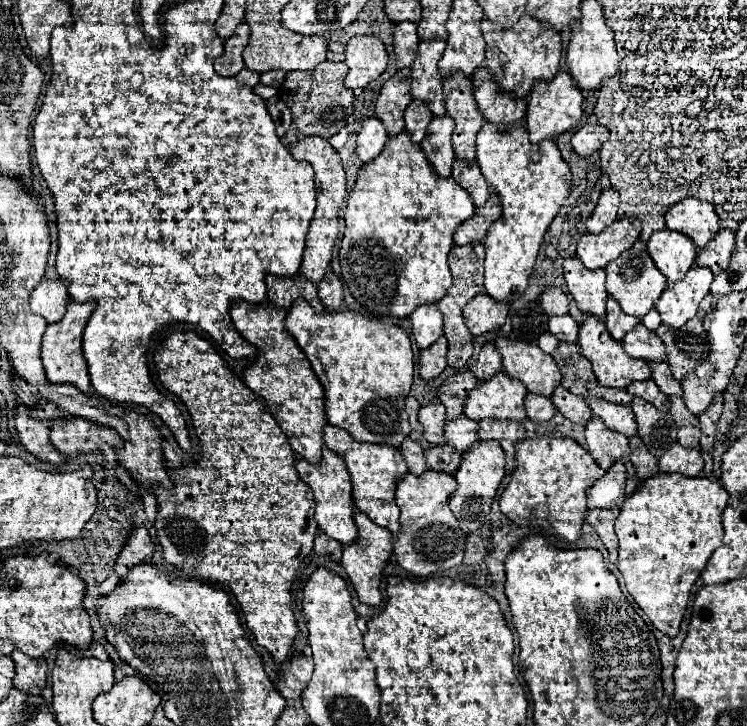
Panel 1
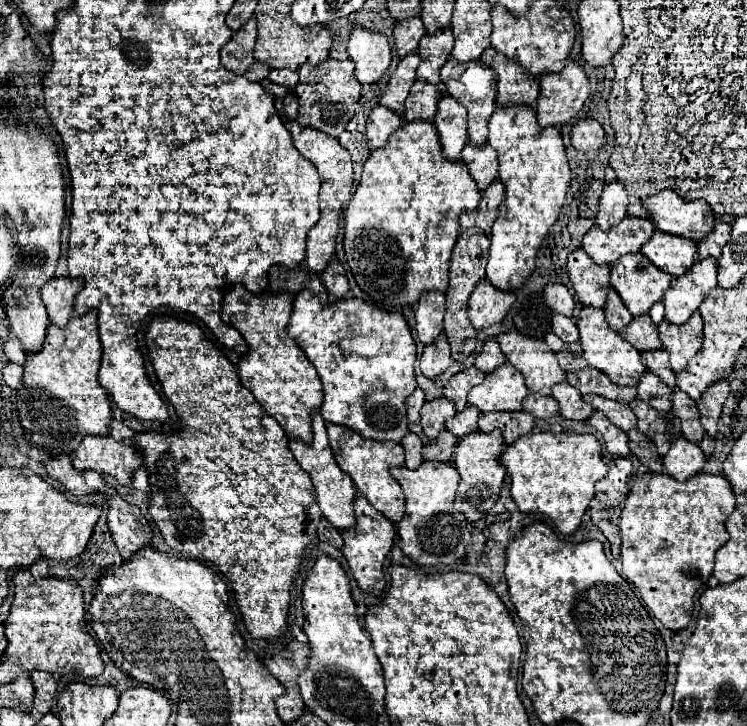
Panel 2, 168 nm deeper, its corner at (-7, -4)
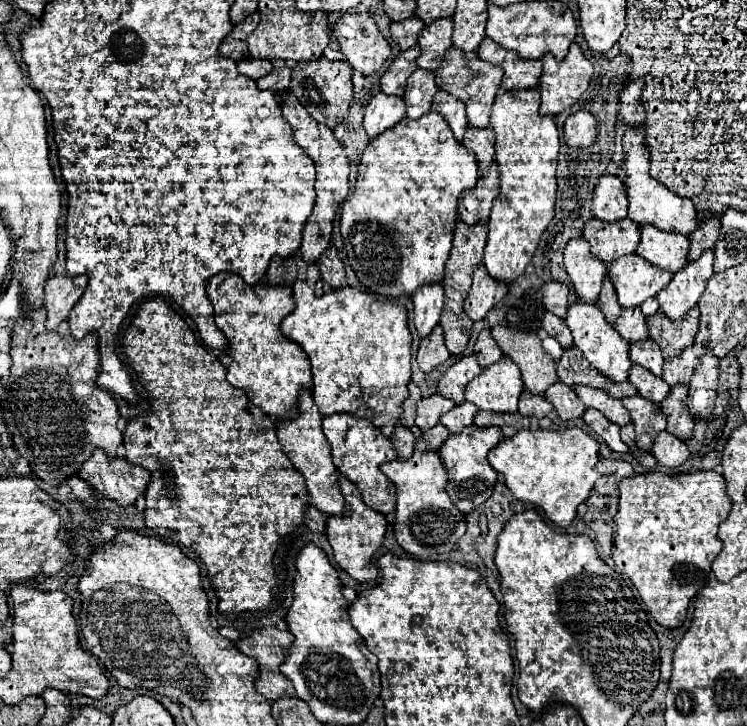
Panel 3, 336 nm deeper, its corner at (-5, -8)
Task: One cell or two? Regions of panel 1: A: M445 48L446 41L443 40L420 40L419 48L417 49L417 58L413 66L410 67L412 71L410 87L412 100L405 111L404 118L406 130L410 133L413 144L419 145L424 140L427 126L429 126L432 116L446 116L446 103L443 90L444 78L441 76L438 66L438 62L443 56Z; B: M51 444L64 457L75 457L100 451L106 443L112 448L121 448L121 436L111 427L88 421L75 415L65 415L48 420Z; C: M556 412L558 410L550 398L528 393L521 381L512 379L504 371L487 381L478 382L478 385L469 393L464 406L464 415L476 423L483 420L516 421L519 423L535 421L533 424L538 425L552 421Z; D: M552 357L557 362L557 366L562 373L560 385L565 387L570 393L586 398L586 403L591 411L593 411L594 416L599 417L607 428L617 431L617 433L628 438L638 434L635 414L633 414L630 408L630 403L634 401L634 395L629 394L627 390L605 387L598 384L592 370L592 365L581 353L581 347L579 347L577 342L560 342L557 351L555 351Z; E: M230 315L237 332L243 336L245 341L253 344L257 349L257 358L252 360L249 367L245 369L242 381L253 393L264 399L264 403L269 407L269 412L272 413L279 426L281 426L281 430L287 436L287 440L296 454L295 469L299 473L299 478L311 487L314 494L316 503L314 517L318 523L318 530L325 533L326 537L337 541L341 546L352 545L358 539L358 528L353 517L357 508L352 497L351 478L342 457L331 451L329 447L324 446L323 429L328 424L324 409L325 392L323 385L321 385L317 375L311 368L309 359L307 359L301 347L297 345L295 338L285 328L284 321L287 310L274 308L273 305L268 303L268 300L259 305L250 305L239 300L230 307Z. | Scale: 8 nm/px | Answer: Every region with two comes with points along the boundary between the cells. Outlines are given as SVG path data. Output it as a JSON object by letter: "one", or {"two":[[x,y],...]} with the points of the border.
{"A":{"two":[[412,98],[415,97],[421,100],[432,115]]},"B":"one","C":{"two":[[528,394],[524,397],[523,402],[528,420]]},"D":{"two":[[586,398],[594,396],[629,406]]},"E":{"two":[[324,446],[321,450],[321,458],[316,464],[299,457],[297,459]]}}

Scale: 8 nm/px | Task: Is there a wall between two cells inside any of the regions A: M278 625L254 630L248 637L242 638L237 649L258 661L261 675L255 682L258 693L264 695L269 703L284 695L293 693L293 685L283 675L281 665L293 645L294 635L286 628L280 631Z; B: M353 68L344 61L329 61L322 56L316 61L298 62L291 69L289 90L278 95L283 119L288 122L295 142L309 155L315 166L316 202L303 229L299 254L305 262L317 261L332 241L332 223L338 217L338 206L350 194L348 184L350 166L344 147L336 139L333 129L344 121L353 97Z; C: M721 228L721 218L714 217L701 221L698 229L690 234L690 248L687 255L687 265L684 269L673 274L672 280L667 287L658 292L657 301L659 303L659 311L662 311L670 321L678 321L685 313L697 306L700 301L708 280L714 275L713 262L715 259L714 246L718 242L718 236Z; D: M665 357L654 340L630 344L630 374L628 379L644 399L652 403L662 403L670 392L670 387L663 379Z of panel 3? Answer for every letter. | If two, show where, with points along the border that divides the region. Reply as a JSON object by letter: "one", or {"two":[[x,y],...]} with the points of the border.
{"A":"one","B":{"two":[[289,89],[299,104],[313,118],[332,130]]},"C":{"two":[[713,250],[708,248],[695,260],[687,262]]},"D":{"two":[[632,364],[641,365],[662,378]]}}

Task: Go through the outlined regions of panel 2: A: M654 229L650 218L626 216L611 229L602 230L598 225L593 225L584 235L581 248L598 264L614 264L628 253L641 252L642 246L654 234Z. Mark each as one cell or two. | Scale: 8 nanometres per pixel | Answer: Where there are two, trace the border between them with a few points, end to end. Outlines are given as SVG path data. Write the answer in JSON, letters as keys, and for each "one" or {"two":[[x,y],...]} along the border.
{"A":"one"}

